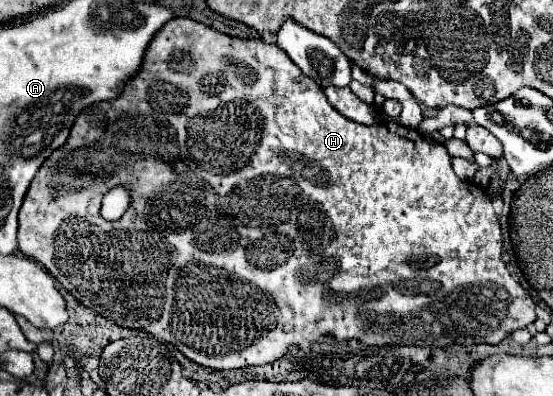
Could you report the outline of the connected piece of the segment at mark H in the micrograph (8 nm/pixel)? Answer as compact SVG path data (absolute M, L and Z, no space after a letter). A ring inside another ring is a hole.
M174 17L170 19L150 41L150 45L146 47L144 59L142 59L142 69L130 79L126 81L126 85L122 87L120 97L116 97L114 101L100 101L98 105L90 105L90 109L84 109L82 113L78 113L70 137L66 139L66 145L62 145L62 149L56 149L38 169L34 181L30 183L30 189L24 197L24 203L20 207L18 213L18 221L20 221L20 229L18 229L18 245L20 251L26 257L32 257L34 261L42 263L52 277L56 277L66 291L70 291L82 305L90 307L92 311L96 311L98 315L118 323L120 327L126 329L138 329L138 331L146 331L158 339L168 341L170 345L174 345L180 353L184 353L190 361L214 369L214 371L228 371L228 369L244 369L244 367L256 367L256 365L266 365L272 361L278 361L280 357L284 357L288 353L290 347L300 345L304 341L308 343L316 343L320 337L324 335L332 335L334 341L350 341L350 339L358 339L364 345L374 345L374 347L382 347L382 345L428 345L428 347L446 347L446 345L474 345L474 343L490 343L490 345L498 345L506 335L510 335L516 329L524 329L526 325L534 323L536 319L536 303L532 301L532 297L522 289L522 285L508 273L506 263L500 259L502 253L502 233L500 233L500 223L498 217L494 213L492 201L488 199L486 191L480 189L476 183L472 181L462 181L456 177L456 173L452 171L450 165L450 155L446 151L446 147L442 143L436 143L432 139L426 139L424 135L416 133L410 127L402 127L402 125L360 125L354 123L350 119L346 119L344 115L340 115L326 99L324 91L314 85L314 81L310 81L308 77L302 75L300 69L294 67L294 63L290 61L290 57L286 57L286 53L282 53L282 49L278 49L276 45L266 45L262 39L236 39L236 37L228 37L224 33L218 33L212 27L206 27L202 23L196 23L192 19L182 19L182 17ZM112 187L124 187L132 193L134 203L130 203L130 209L126 215L122 215L118 221L104 221L100 217L100 199L106 191L110 191Z

